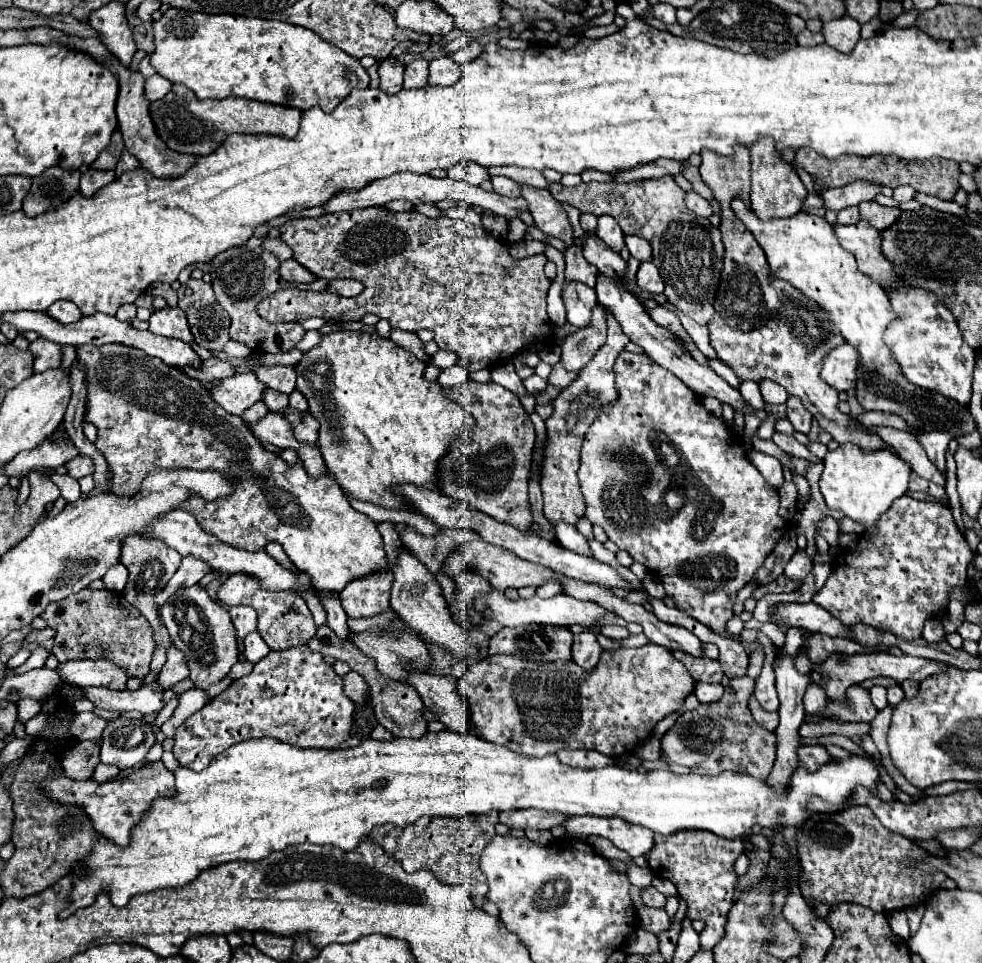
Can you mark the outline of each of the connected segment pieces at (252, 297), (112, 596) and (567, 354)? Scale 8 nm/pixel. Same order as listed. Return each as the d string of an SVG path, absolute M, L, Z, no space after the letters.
M231 248L225 250L223 254L217 254L217 258L211 262L211 284L215 290L215 296L219 300L219 304L229 312L231 316L231 340L243 342L247 344L253 352L263 352L263 354L279 354L279 352L289 352L295 348L295 344L303 338L305 330L301 328L301 324L295 322L287 322L287 324L271 324L267 320L263 320L257 312L255 306L259 300L263 300L265 296L273 294L279 288L287 288L289 282L283 280L279 276L279 260L263 250L263 248L255 248L255 250L247 250L247 248Z
M85 588L79 594L71 594L65 600L47 606L41 618L45 618L55 630L55 644L51 652L59 662L107 658L125 668L129 676L137 678L145 678L151 670L149 664L155 650L151 624L135 606L127 604L119 592Z
M595 304L595 310L591 312L591 326L577 330L575 334L569 334L561 344L561 362L567 370L579 372L587 362L593 358L593 354L603 346L607 334L607 318L605 308L601 304Z

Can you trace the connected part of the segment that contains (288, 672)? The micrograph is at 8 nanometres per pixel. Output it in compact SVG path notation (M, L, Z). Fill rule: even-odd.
M309 646L289 648L275 652L271 650L261 658L249 676L233 680L227 690L207 702L199 712L189 716L175 732L173 754L177 762L195 772L209 766L209 762L233 744L249 738L277 738L281 742L293 742L299 748L333 748L351 736L351 722L355 704L343 694L343 680L333 672L333 666L323 660L319 652L311 652Z

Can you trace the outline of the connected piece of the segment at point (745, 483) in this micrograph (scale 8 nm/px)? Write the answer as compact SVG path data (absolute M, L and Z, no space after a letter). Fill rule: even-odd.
M621 352L615 364L615 386L617 386L617 400L603 406L601 414L597 414L593 426L585 434L583 446L581 446L581 468L579 468L579 482L581 482L581 492L585 496L587 512L585 516L589 518L591 524L599 524L611 542L619 546L619 550L629 552L629 556L635 562L641 562L653 576L657 576L669 596L673 596L675 608L681 610L683 614L695 618L697 622L705 624L709 630L723 638L731 638L743 644L741 636L733 636L727 632L727 622L733 618L733 604L735 604L735 594L751 580L751 576L757 572L757 568L765 562L765 558L773 552L777 546L779 538L783 536L783 530L787 522L779 518L779 494L777 488L773 488L761 472L747 460L743 448L739 442L725 438L725 430L729 430L717 416L709 414L701 404L699 398L669 370L659 366L653 358L647 354L631 354L631 352Z

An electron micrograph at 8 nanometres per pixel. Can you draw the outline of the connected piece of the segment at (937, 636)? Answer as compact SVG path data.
M933 618L925 624L925 630L923 630L923 638L929 640L931 643L937 643L945 639L944 628L942 622Z

